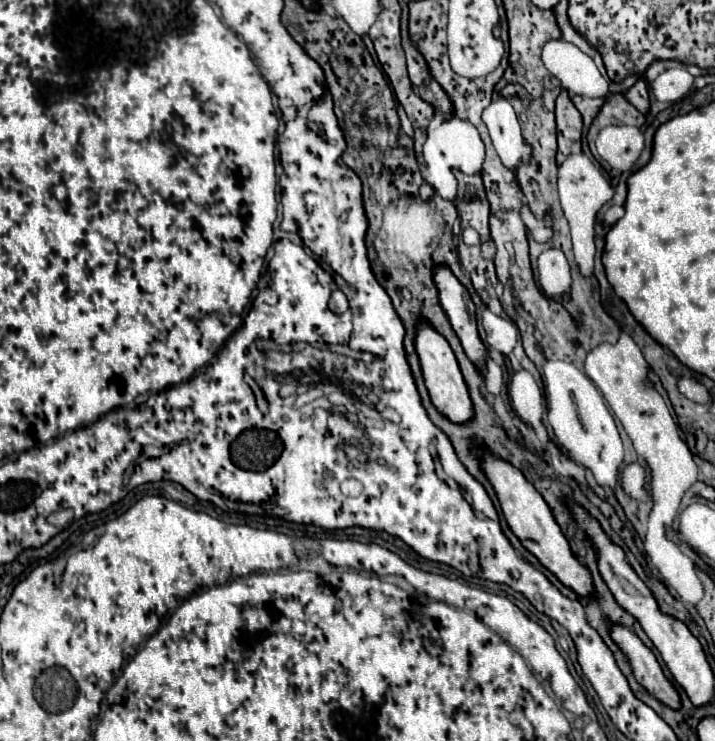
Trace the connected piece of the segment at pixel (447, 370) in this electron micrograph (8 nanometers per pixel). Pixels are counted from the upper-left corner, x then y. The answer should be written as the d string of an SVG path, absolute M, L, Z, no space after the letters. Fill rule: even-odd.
M425 320L419 324L417 330L417 338L415 338L415 346L417 346L417 354L421 360L421 368L423 368L423 378L425 378L425 386L429 390L431 402L433 406L447 416L447 420L455 422L455 424L465 424L467 420L471 420L475 416L475 408L469 396L469 388L463 380L463 374L459 370L459 362L455 360L455 354L449 346L449 342L435 332L435 328L431 328Z

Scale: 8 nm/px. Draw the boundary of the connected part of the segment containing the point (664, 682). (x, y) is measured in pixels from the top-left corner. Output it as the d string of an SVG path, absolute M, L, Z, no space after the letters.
M613 626L611 638L625 652L637 682L643 688L647 688L647 692L651 692L651 696L661 700L667 708L679 710L681 696L675 690L675 686L669 682L669 678L663 674L663 668L657 662L655 654L631 630L627 630L623 626Z

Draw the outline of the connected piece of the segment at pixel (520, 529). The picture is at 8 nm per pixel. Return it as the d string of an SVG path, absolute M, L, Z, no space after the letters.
M487 454L483 458L481 468L485 470L487 478L491 480L497 498L501 502L503 514L507 518L507 524L511 526L511 530L517 534L517 538L521 540L521 544L547 568L551 570L567 588L571 588L575 594L583 596L583 598L593 598L595 596L595 586L593 586L593 578L589 568L573 554L567 538L563 536L559 524L555 522L549 506L545 504L543 496L525 480L525 476L513 468L509 462L499 460L491 454Z

